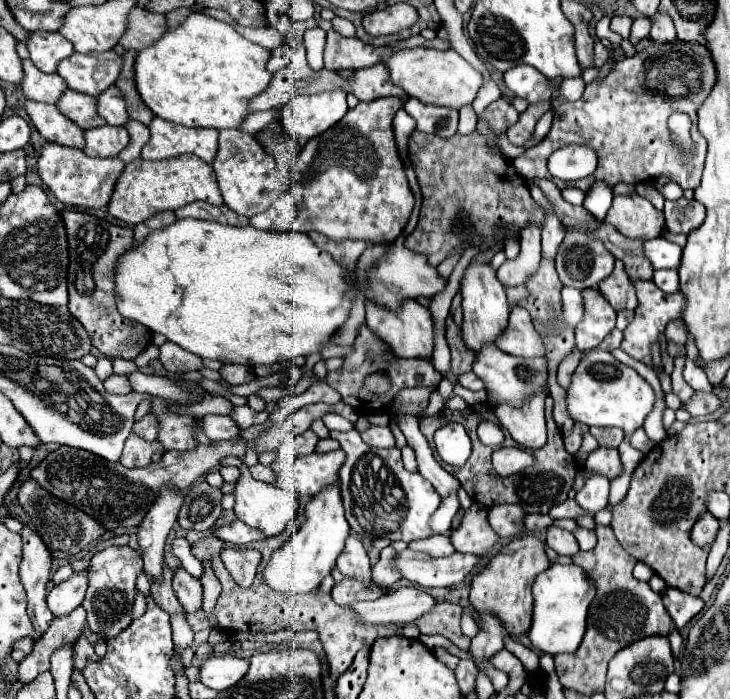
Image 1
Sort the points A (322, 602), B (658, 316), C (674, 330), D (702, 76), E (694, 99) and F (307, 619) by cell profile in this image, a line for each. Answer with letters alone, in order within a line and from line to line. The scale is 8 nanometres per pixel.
A F
B
C
D E

